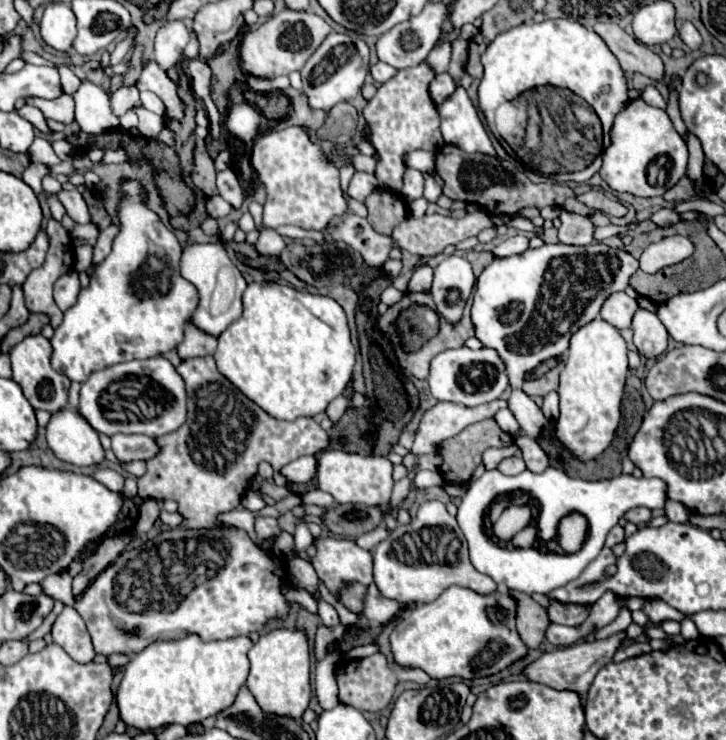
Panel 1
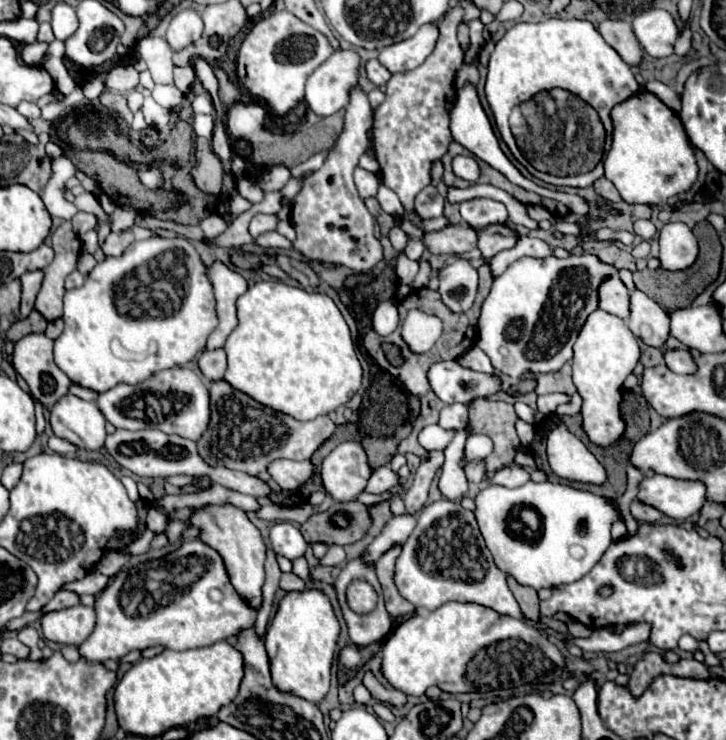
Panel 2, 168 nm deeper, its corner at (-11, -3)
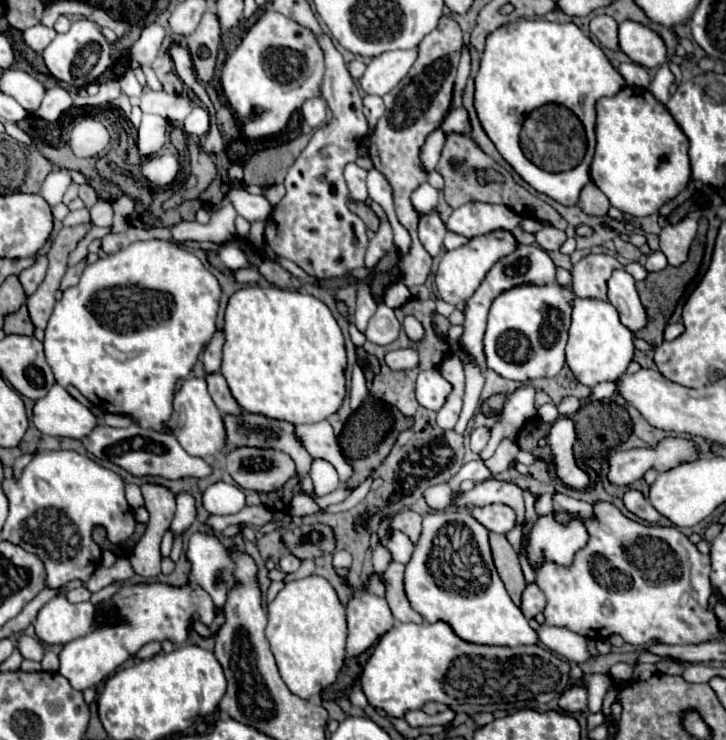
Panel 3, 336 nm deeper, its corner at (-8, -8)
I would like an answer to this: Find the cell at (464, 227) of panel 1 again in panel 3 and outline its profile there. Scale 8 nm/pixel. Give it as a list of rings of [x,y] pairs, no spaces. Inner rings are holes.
[[[372,202],[372,210],[380,216],[382,224],[380,224],[376,236],[370,240],[370,246],[368,246],[368,252],[366,252],[366,266],[368,268],[376,266],[376,262],[386,254],[386,248],[394,248],[392,236],[390,236],[390,224],[388,224],[388,220],[384,216],[384,210],[376,202]]]

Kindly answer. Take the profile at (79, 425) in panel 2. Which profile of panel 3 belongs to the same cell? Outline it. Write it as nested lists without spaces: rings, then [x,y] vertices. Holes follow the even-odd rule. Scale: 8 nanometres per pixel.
[[[58,384],[48,396],[36,400],[32,422],[42,434],[70,440],[82,440],[98,426],[98,418],[90,408],[82,406]]]

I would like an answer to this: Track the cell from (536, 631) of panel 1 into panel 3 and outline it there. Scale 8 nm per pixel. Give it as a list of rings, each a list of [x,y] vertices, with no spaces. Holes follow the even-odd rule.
[[[490,532],[490,548],[492,548],[496,570],[504,582],[510,598],[514,600],[516,606],[520,606],[522,604],[522,592],[526,588],[526,580],[524,580],[524,574],[520,568],[518,554],[514,552],[514,548],[506,540],[506,536],[496,534],[496,532]]]

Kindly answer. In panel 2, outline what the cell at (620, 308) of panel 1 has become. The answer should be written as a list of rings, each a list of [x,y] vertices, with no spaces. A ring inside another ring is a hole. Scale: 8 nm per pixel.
[[[609,277],[603,285],[599,285],[599,309],[621,319],[629,317],[629,291],[619,277]]]

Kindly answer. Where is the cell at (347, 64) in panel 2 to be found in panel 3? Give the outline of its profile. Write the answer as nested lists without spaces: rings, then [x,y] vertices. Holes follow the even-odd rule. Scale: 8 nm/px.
[[[320,94],[320,96],[310,98],[310,100],[304,102],[304,106],[302,106],[302,118],[304,118],[312,128],[316,128],[316,126],[320,126],[320,124],[324,122],[326,110],[328,110],[328,104],[326,104],[324,96]]]

